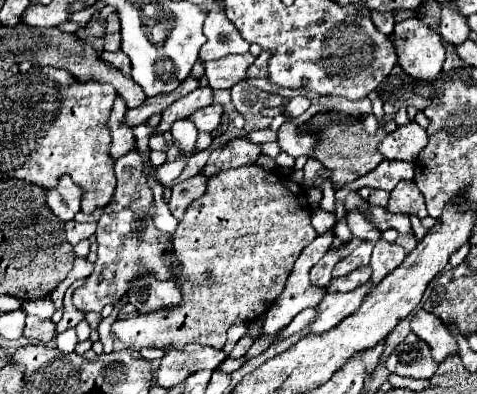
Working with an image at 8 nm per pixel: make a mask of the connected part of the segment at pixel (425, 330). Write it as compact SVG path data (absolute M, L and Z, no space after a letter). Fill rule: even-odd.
M419 309L413 319L411 319L411 329L415 331L415 335L419 335L433 351L433 357L437 361L443 361L445 357L459 352L454 337L441 319L425 311Z

